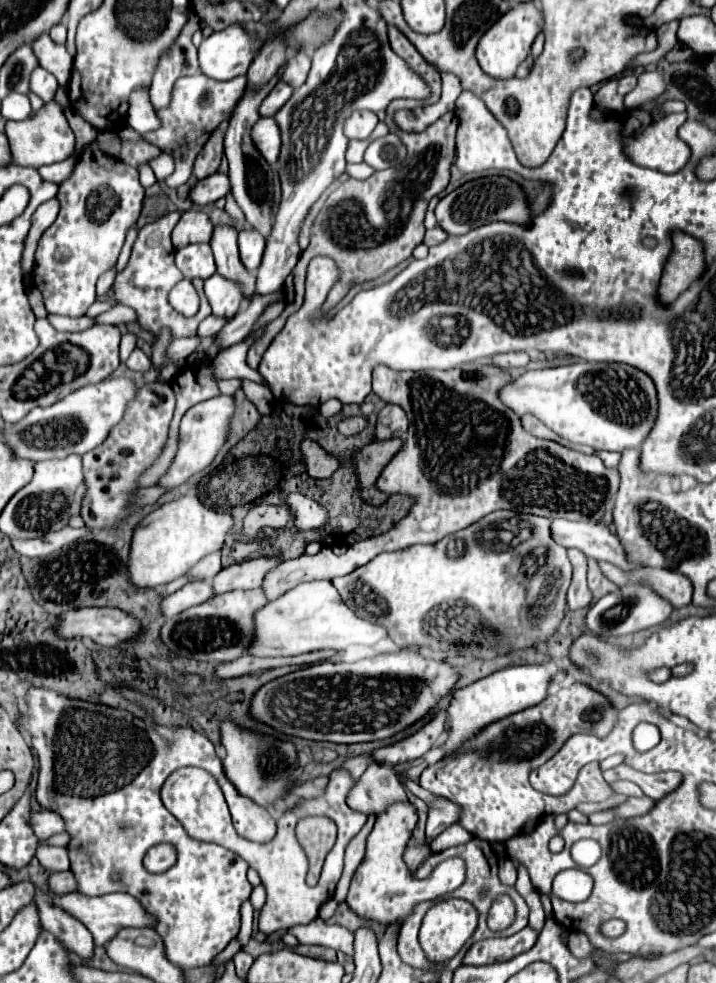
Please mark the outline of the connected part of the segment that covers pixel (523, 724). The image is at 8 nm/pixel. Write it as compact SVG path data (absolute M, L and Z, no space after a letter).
M572 684L550 694L540 706L540 710L536 704L488 724L474 738L466 740L456 754L424 768L420 776L422 788L450 798L464 808L460 826L480 840L502 844L520 834L528 822L536 822L546 814L570 812L582 802L604 802L616 794L602 778L598 764L582 768L574 792L564 796L548 796L532 788L528 780L530 772L550 760L572 734L598 734L600 730L600 736L606 736L616 722L616 710L610 702L584 684Z

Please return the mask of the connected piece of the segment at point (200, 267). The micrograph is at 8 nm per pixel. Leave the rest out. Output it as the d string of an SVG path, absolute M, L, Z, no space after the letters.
M190 244L186 248L176 250L176 266L188 280L206 280L216 272L214 254L208 244Z

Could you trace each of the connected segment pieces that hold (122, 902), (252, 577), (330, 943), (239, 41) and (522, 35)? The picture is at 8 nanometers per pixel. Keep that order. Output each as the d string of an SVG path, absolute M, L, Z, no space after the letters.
M80 892L64 894L54 900L60 908L70 912L74 918L78 918L94 936L96 946L106 946L122 928L154 928L158 924L158 918L144 910L140 900L128 894L104 894L104 896L86 896Z
M274 556L274 558L254 558L254 560L246 560L242 564L232 564L230 568L224 568L222 572L216 574L214 578L214 592L222 594L222 592L232 592L232 590L254 590L254 588L262 588L262 580L266 576L266 572L270 572L270 568L276 568L278 564L282 564L282 558Z
M316 918L306 926L294 926L288 930L302 944L320 944L334 950L342 950L348 956L354 956L354 936L344 926L328 926L324 920Z
M230 24L228 28L214 32L198 46L202 74L212 76L214 80L230 80L246 74L266 36L268 34L260 34L254 40L242 24Z
M526 2L512 8L490 28L490 32L486 32L480 38L480 44L476 48L476 58L480 68L492 78L512 78L518 64L528 56L530 46L540 30L542 30L542 14L534 6L534 2Z

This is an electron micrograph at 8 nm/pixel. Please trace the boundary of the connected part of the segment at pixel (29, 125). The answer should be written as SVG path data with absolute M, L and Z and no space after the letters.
M52 100L44 104L32 118L22 122L6 122L6 136L12 150L12 162L18 166L44 166L70 158L74 154L74 132L70 130L62 108Z

